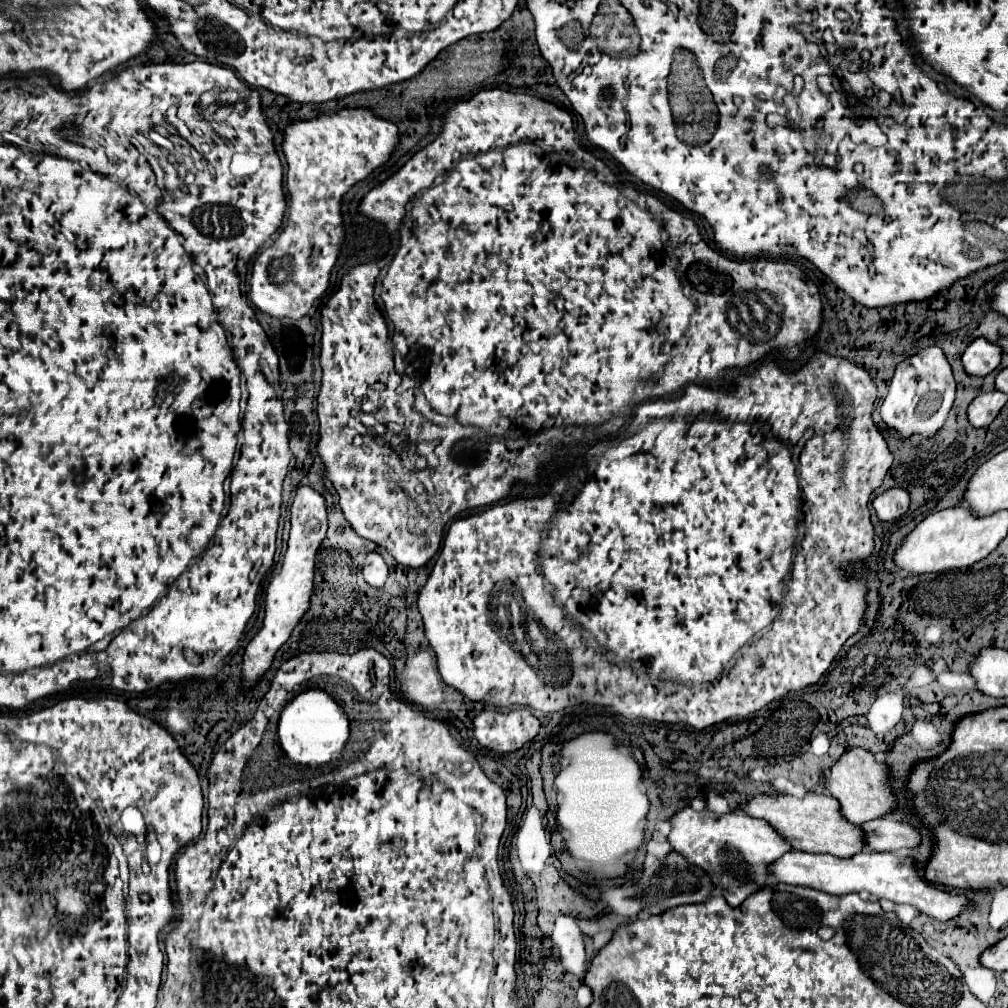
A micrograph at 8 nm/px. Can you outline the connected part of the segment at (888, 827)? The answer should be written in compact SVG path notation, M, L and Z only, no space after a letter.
M872 820L862 824L864 830L868 830L868 848L870 850L902 850L902 848L916 848L922 842L922 832L910 822L900 822L900 820Z

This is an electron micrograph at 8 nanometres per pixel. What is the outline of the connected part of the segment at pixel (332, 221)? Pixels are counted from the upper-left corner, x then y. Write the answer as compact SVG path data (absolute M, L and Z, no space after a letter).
M346 106L340 112L324 114L314 120L298 120L286 126L282 140L282 154L286 158L286 198L288 198L288 218L282 226L280 234L272 238L264 250L260 250L252 264L250 278L250 302L256 310L272 316L272 318L304 318L314 302L326 292L330 272L342 252L342 244L346 240L344 218L340 212L342 198L348 190L366 180L370 172L380 168L390 160L400 144L398 126L390 120L382 120L368 106Z

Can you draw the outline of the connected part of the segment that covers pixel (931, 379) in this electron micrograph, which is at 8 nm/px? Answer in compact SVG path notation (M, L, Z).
M930 346L896 366L888 394L880 406L880 416L888 428L894 428L904 438L912 434L932 438L944 426L954 404L954 394L956 382L946 356L938 346Z

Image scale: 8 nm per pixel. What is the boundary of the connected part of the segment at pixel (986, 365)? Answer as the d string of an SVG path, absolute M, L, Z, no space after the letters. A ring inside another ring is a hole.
M976 338L962 356L964 370L972 376L988 376L1002 362L1002 348L986 338Z

